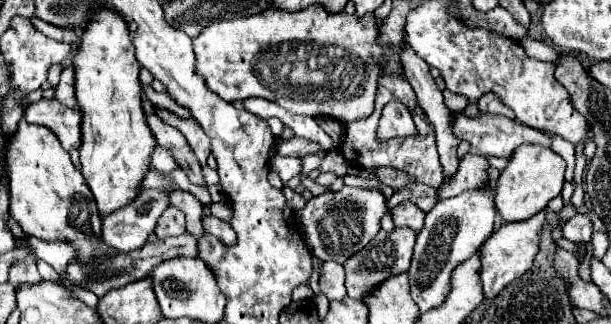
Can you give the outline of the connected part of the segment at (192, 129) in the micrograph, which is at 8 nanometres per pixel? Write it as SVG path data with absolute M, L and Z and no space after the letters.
M164 108L158 110L158 116L160 116L162 120L166 120L168 124L176 126L176 128L184 134L184 138L188 140L188 146L190 146L192 152L196 154L200 166L206 166L206 158L210 156L210 140L208 140L208 136L204 134L204 130L202 130L196 122L192 122L192 120L182 120L182 118L170 114L170 112L164 110Z

